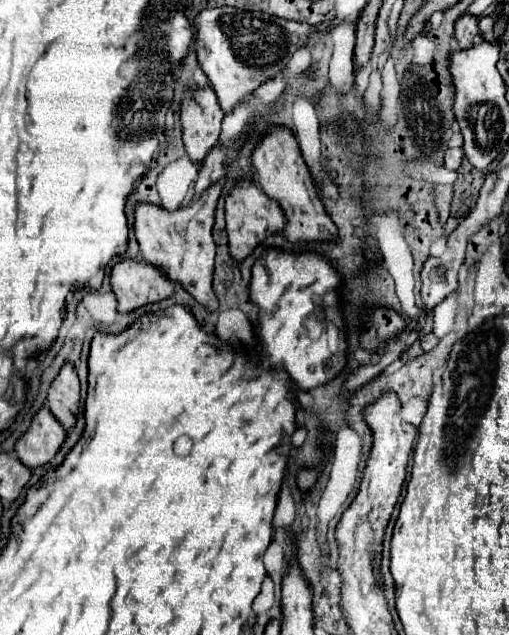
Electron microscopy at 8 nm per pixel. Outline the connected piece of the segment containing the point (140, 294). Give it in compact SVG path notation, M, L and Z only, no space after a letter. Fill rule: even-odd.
M124 259L116 263L112 267L110 285L116 293L120 313L130 313L146 303L162 301L176 289L160 267L138 259Z

